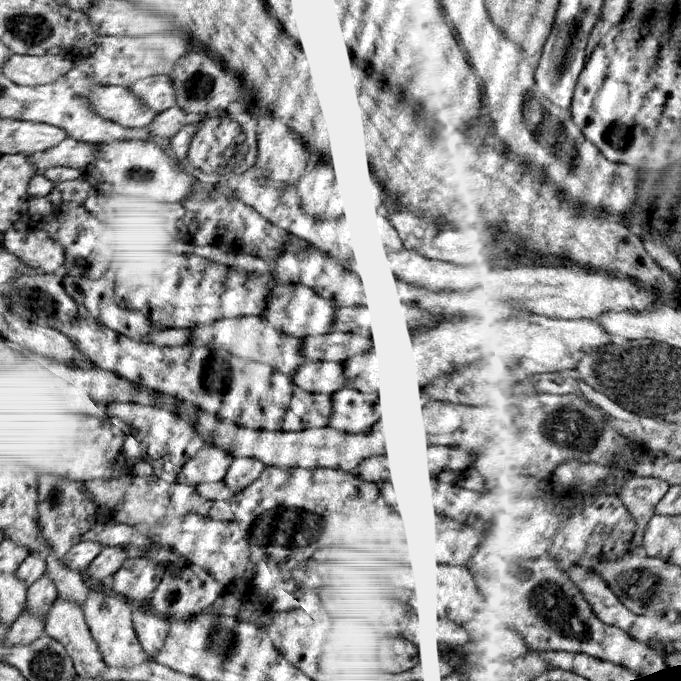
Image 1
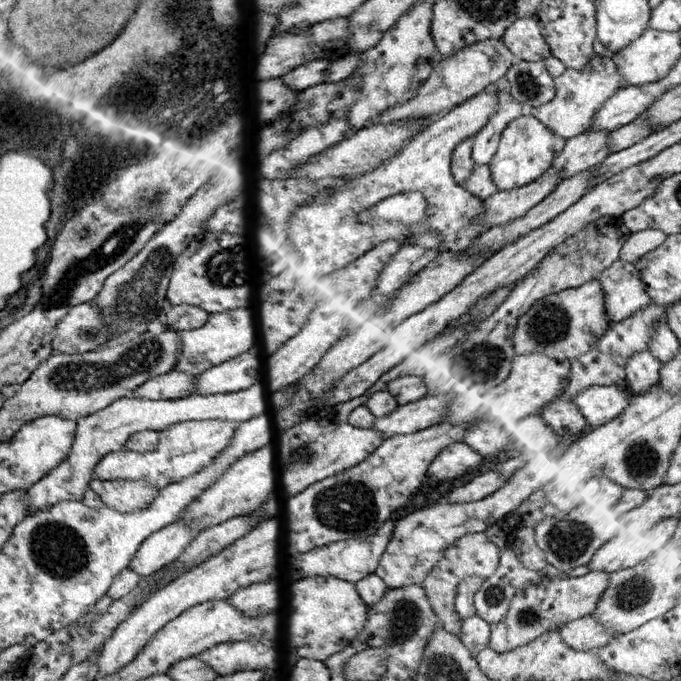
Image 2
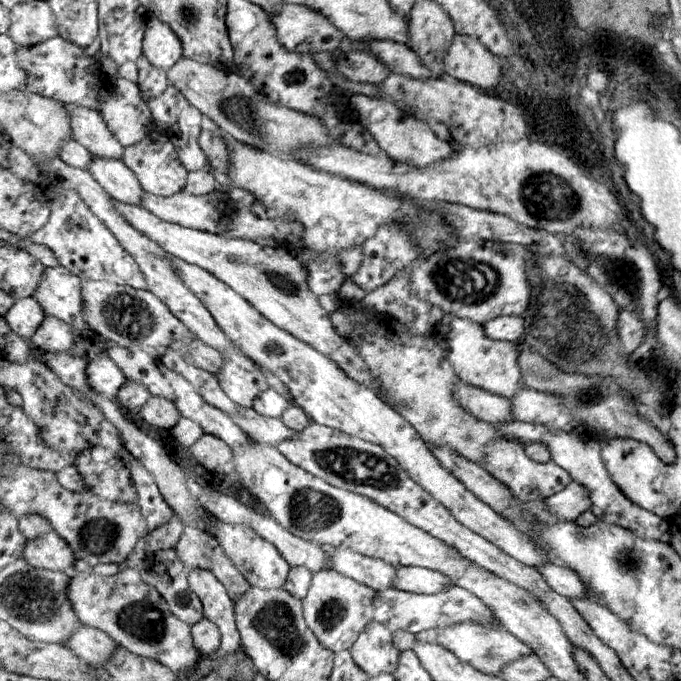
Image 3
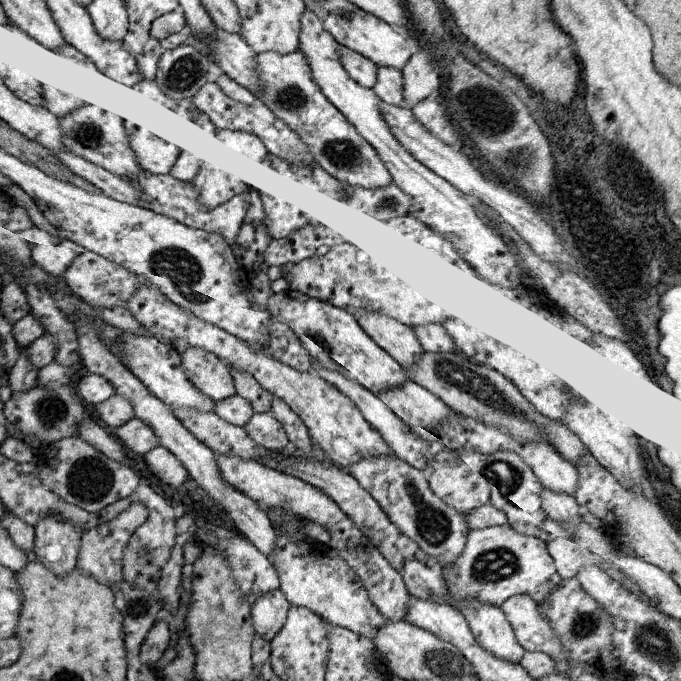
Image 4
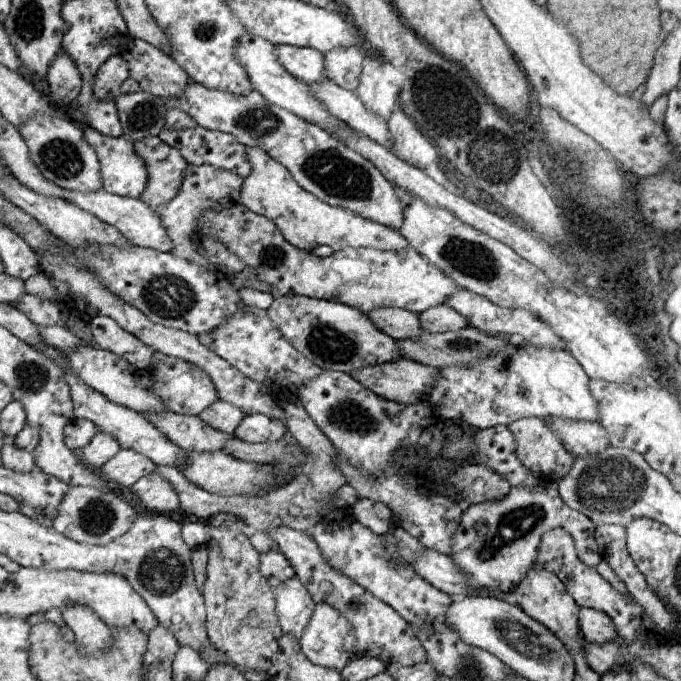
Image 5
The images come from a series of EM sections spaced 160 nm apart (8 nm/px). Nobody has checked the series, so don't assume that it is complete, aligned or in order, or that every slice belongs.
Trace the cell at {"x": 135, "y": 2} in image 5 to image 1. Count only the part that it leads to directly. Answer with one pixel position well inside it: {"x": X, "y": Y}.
{"x": 25, "y": 69}

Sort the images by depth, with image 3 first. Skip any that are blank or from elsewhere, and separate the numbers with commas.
3, 2, 4, 5, 1

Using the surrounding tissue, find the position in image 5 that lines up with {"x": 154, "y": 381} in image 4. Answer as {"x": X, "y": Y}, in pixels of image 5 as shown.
{"x": 146, "y": 406}

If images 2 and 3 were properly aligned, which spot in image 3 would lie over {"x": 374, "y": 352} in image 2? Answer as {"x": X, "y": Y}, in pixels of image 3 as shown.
{"x": 263, "y": 354}

